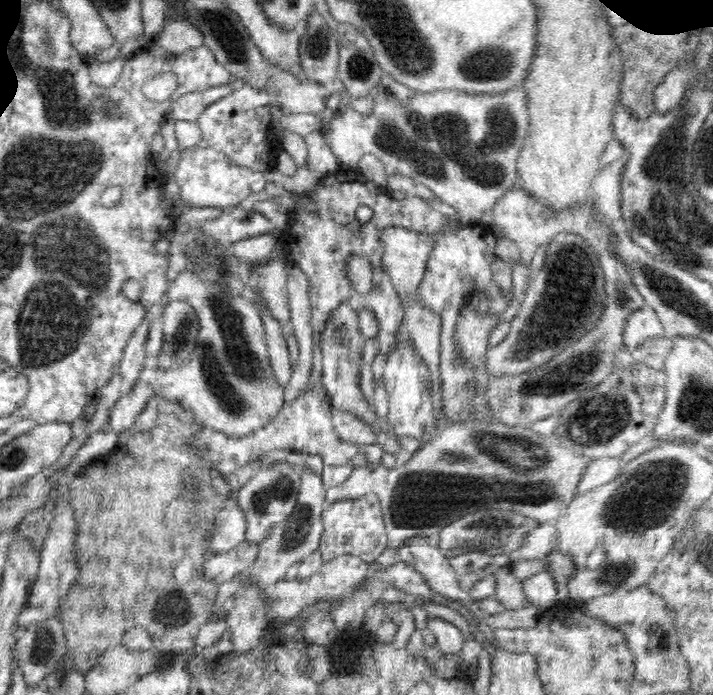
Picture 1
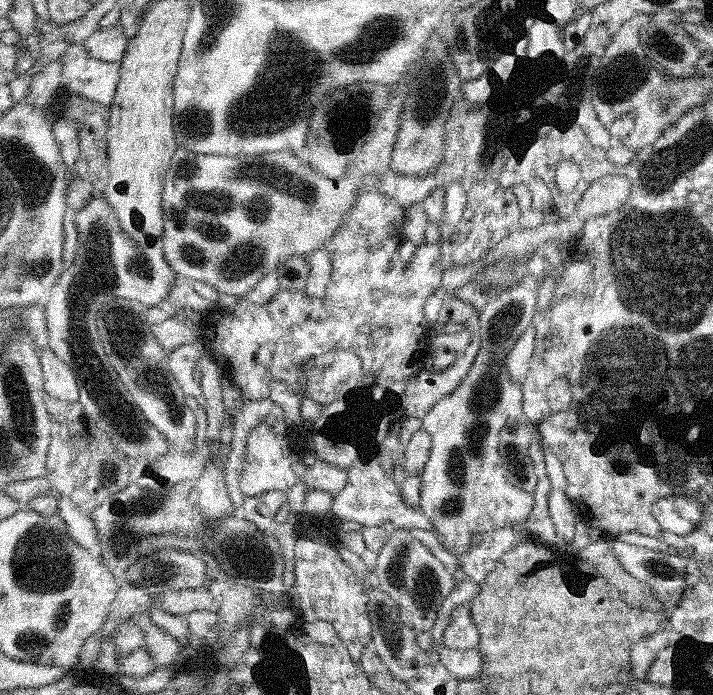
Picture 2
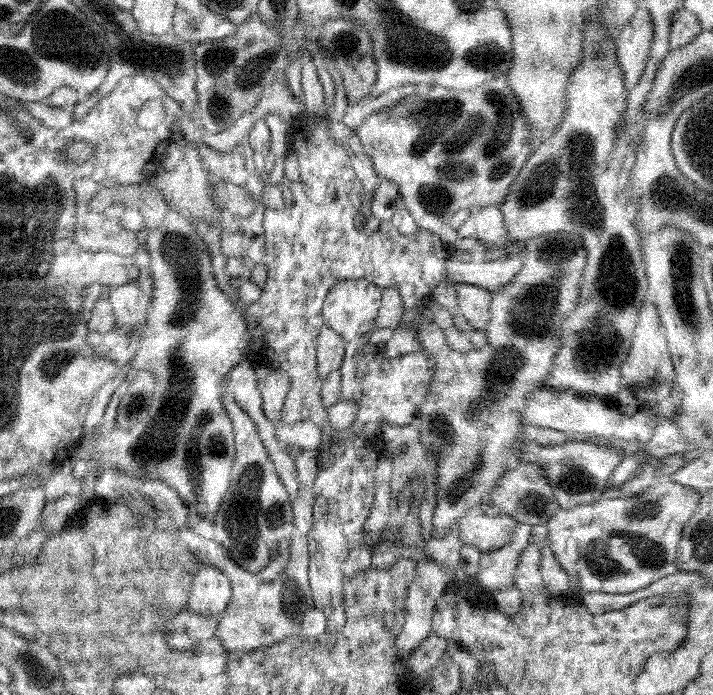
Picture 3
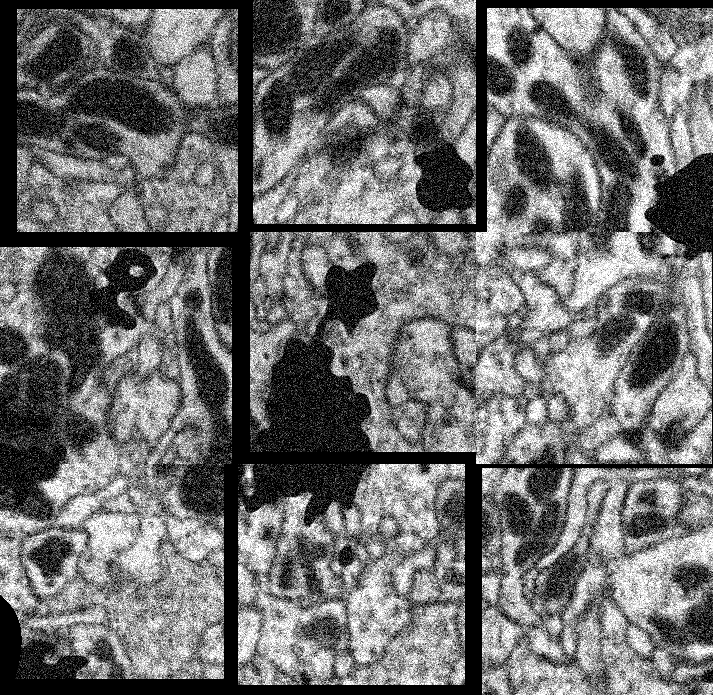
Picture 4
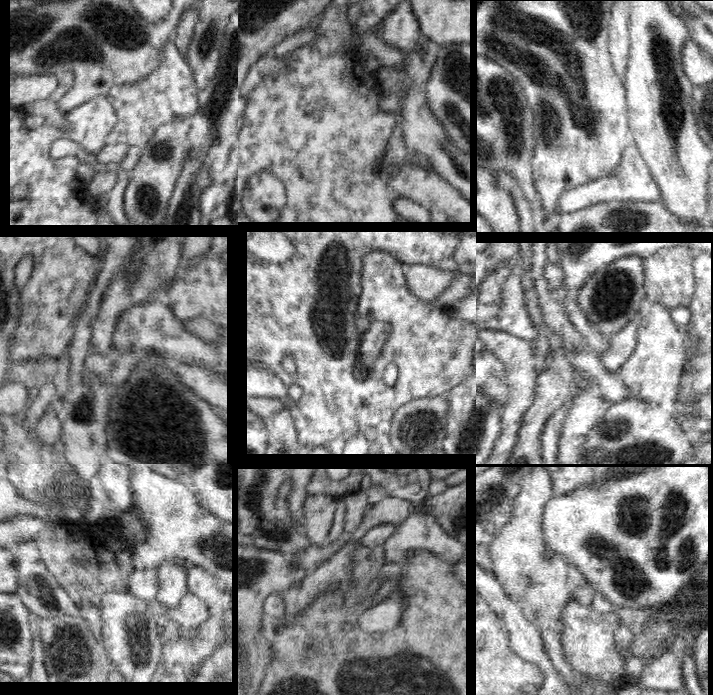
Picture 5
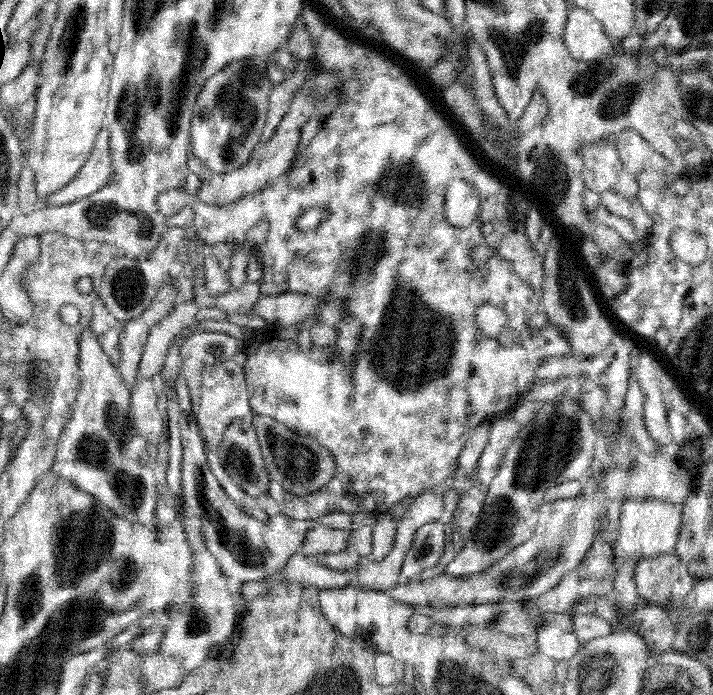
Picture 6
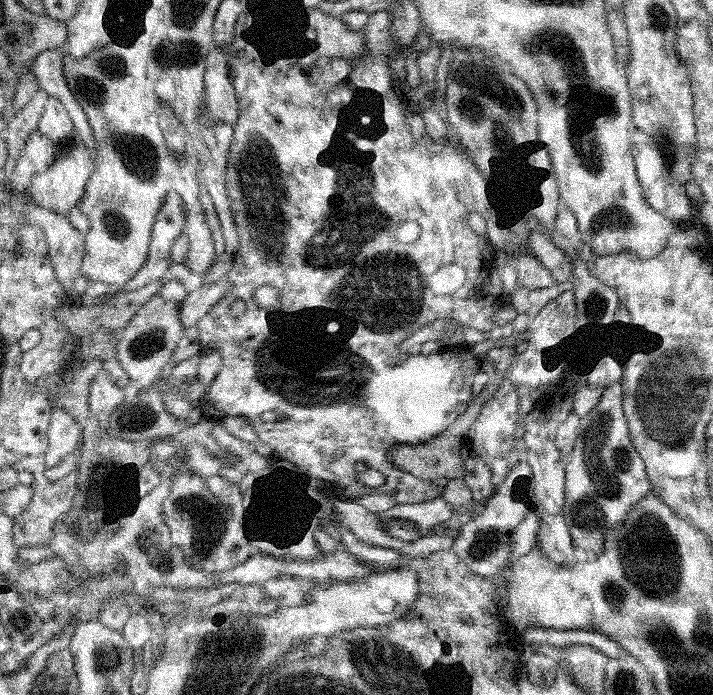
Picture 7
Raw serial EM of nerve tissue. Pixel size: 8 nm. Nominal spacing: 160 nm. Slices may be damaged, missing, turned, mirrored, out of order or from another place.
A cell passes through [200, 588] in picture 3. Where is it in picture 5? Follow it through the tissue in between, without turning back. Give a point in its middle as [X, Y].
[171, 580]

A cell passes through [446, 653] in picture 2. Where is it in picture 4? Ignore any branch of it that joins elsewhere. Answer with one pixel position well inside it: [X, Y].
[214, 649]

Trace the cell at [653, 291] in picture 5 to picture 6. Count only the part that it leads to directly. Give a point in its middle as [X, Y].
[40, 363]

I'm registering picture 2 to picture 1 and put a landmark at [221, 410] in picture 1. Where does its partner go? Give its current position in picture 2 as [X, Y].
[466, 508]

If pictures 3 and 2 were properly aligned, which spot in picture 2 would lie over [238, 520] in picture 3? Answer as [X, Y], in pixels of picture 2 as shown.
[433, 580]

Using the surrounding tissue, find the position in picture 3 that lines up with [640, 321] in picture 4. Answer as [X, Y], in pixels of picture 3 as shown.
[580, 260]

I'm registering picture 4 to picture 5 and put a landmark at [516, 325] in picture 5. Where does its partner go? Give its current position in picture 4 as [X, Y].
[560, 384]

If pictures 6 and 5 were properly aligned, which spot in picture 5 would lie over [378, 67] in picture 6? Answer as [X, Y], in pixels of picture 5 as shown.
[352, 50]

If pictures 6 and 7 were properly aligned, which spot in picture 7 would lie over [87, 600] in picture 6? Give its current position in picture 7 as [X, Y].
[643, 612]

